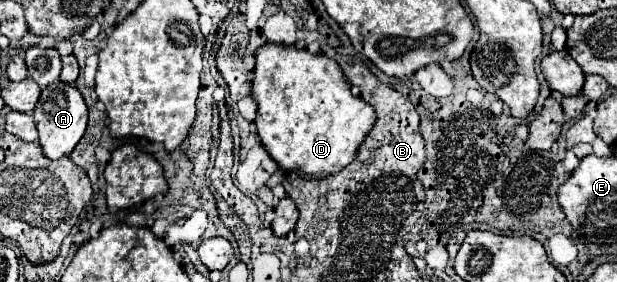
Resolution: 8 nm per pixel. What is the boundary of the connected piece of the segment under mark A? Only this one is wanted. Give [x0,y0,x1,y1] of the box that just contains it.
[33,82,87,160]

